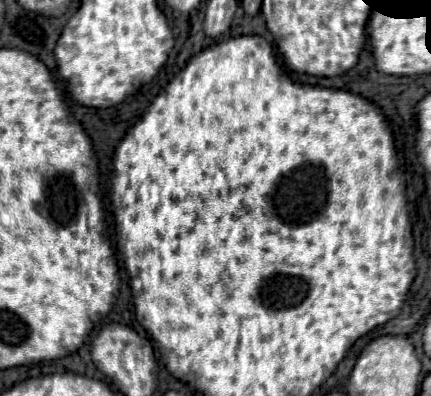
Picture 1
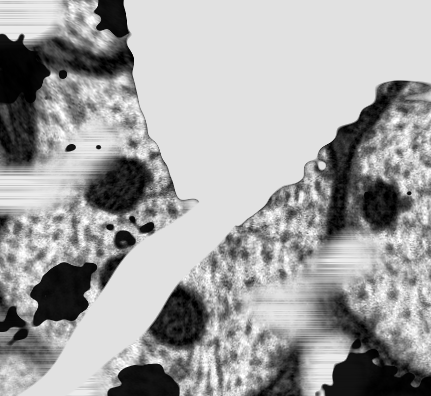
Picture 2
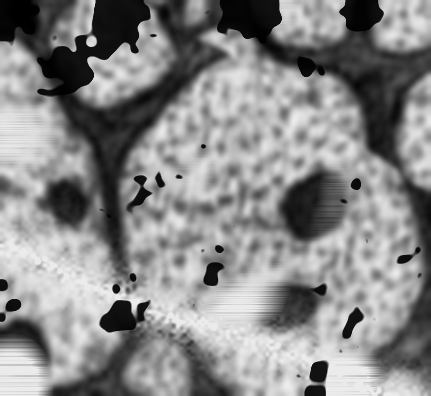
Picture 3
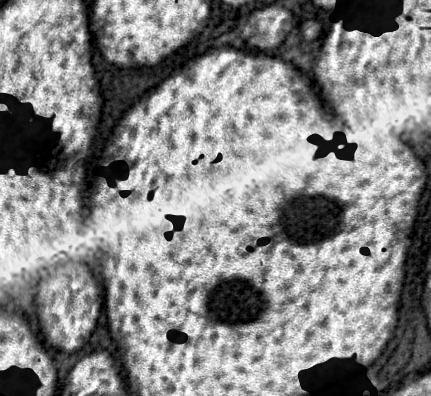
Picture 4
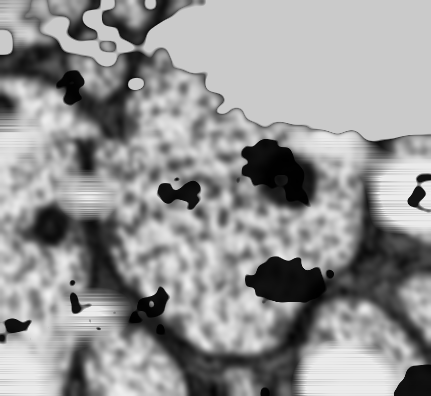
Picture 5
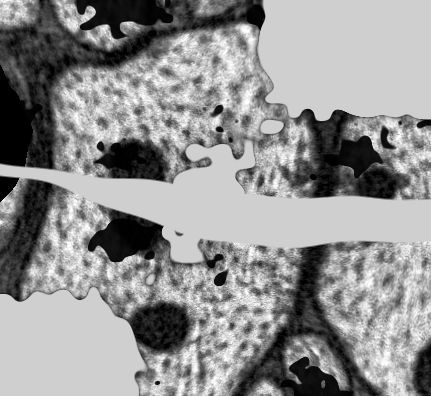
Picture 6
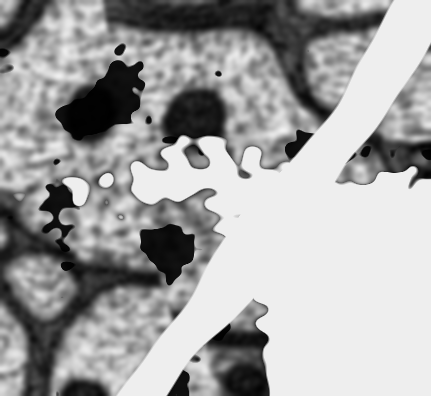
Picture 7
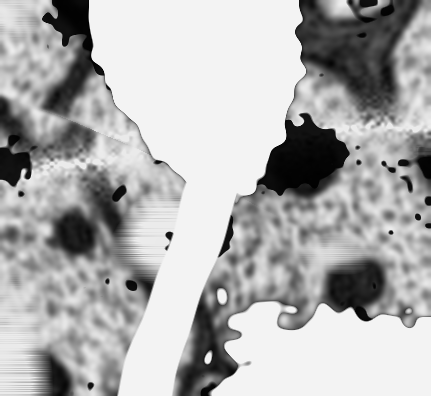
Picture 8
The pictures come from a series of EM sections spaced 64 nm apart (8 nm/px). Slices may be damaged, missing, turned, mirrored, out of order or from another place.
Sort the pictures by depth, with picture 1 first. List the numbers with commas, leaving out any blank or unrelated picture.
1, 8, 3, 2, 7, 5, 6, 4

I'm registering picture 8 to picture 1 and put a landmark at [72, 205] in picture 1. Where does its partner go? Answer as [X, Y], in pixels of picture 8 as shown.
[85, 233]

